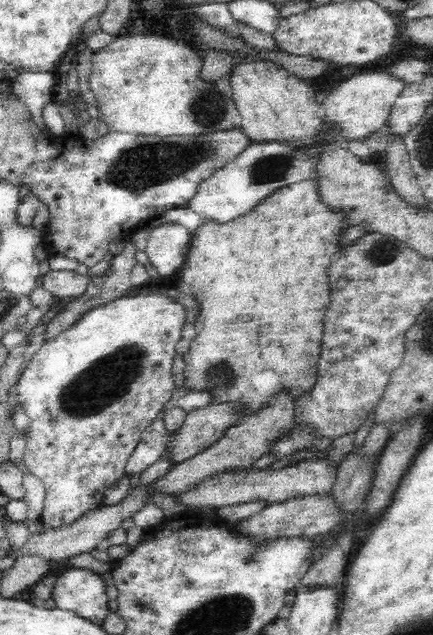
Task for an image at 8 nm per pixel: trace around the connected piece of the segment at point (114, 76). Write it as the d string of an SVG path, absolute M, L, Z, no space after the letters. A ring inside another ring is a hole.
M126 30L126 34L116 34L106 50L93 54L92 76L89 84L94 90L94 100L100 108L100 120L108 124L110 131L132 134L152 134L164 136L194 136L207 131L230 130L241 124L241 116L233 99L229 75L216 82L206 82L200 77L205 58L202 52L194 50L186 38L168 38L162 34L142 34Z

